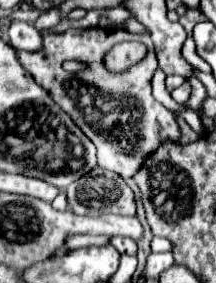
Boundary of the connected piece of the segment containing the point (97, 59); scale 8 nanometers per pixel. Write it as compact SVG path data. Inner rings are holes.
M68 28L62 34L44 30L42 38L44 46L40 48L40 52L16 50L20 64L44 90L48 90L56 104L92 140L98 150L98 166L112 170L122 178L134 178L144 160L168 140L166 136L162 136L162 128L158 122L158 114L164 110L164 106L158 104L150 92L150 80L154 76L154 70L158 68L150 36L142 34L142 42L148 46L146 58L130 68L134 72L126 70L120 76L110 76L104 70L102 56L110 46L118 42L140 40L138 34L130 34L120 28ZM66 60L82 62L86 64L86 68L80 72L66 72L62 68Z

